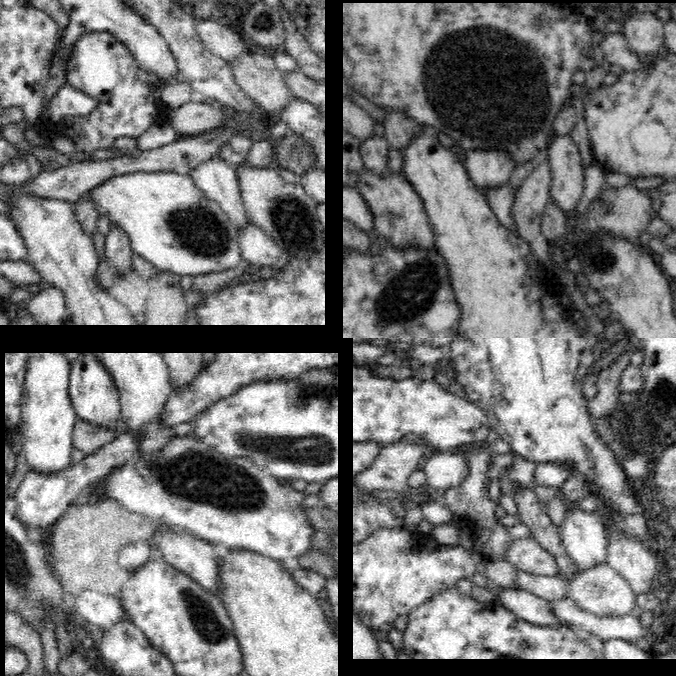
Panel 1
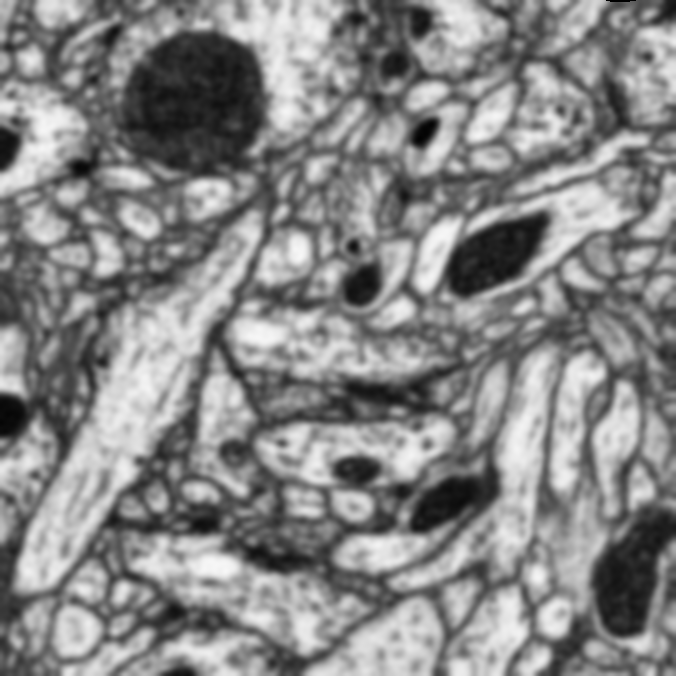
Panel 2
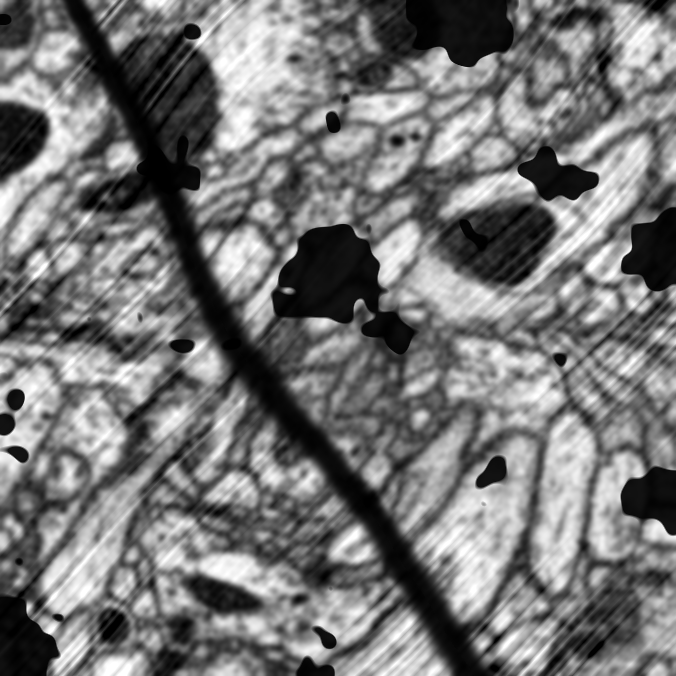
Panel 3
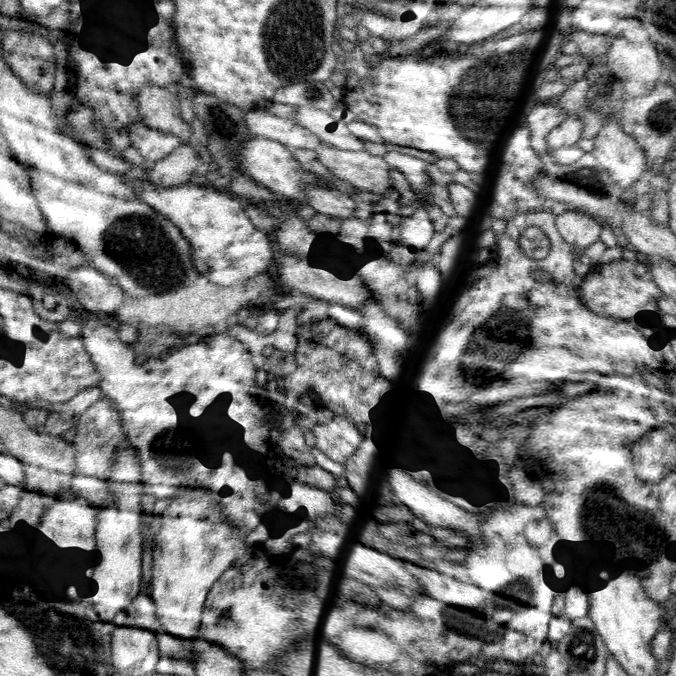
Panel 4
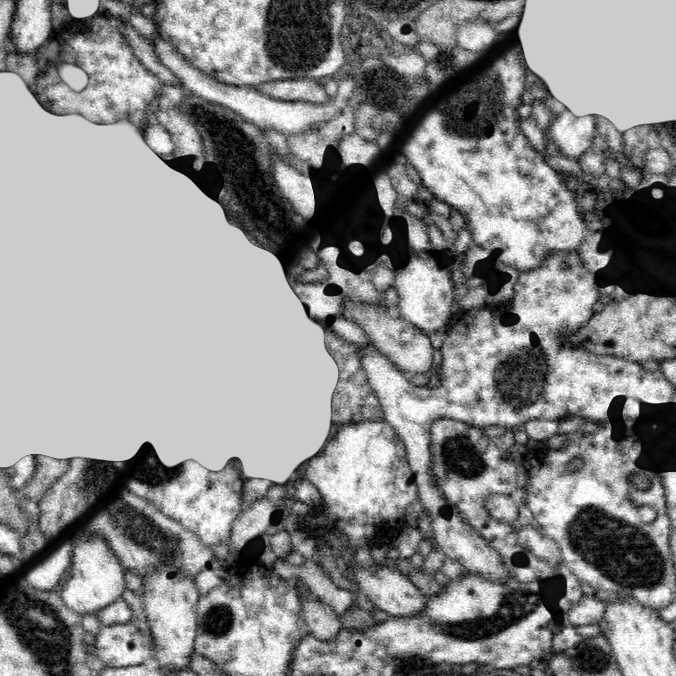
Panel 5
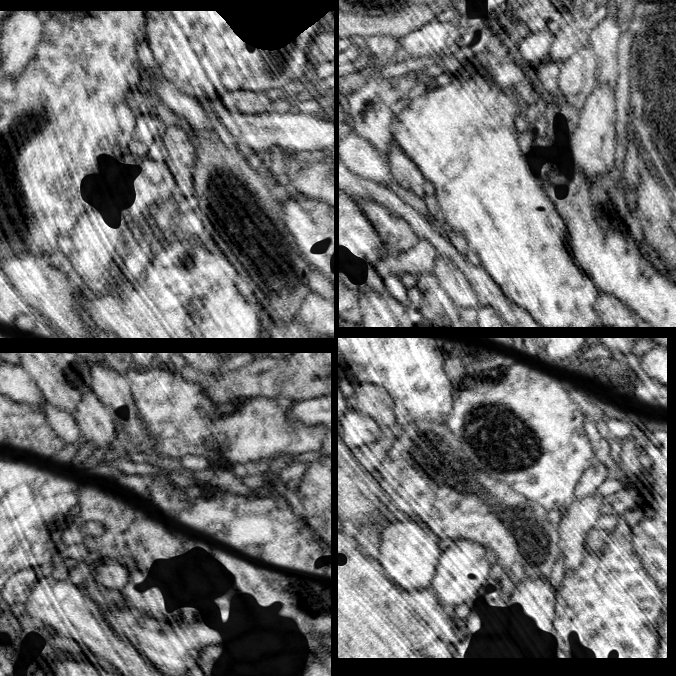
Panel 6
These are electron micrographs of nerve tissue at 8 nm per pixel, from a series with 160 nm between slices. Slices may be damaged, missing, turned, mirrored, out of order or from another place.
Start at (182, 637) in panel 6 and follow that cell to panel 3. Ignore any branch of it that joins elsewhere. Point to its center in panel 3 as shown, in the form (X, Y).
(203, 589)

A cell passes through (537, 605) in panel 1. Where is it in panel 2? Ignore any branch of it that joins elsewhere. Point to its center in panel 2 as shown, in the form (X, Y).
(88, 674)

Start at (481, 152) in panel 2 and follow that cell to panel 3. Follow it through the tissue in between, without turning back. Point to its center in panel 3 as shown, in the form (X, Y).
(490, 153)

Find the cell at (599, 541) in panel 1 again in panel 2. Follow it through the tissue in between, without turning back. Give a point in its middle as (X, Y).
(90, 583)

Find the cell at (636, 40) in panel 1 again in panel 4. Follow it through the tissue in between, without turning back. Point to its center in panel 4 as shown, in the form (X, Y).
(632, 55)

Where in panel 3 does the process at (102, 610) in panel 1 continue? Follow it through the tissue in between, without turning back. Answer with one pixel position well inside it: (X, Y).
(525, 650)

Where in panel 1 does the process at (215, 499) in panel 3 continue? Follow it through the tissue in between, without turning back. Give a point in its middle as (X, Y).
(445, 471)

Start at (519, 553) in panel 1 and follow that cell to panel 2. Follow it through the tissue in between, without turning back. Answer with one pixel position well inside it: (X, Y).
(128, 595)

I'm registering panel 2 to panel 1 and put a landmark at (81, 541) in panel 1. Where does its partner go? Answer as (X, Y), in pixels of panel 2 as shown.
(584, 517)

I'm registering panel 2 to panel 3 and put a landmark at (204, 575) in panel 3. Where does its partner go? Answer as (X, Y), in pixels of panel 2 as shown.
(176, 577)

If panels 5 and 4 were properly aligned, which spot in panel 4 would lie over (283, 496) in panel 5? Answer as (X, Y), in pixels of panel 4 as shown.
(316, 502)

